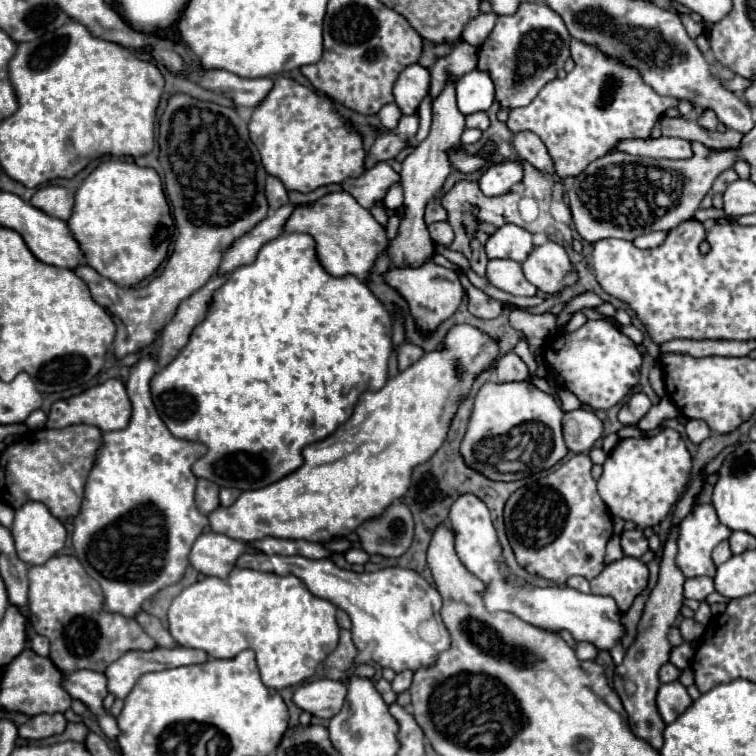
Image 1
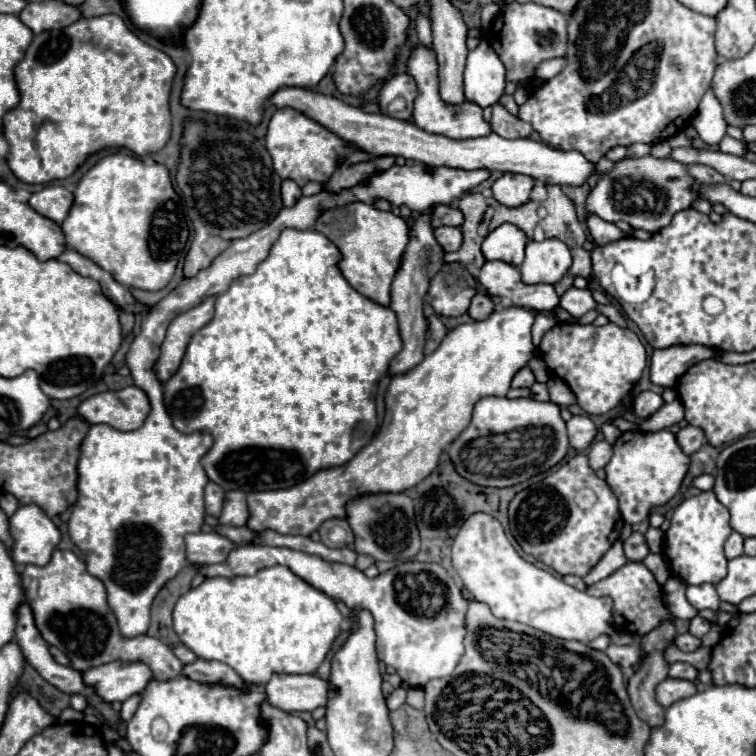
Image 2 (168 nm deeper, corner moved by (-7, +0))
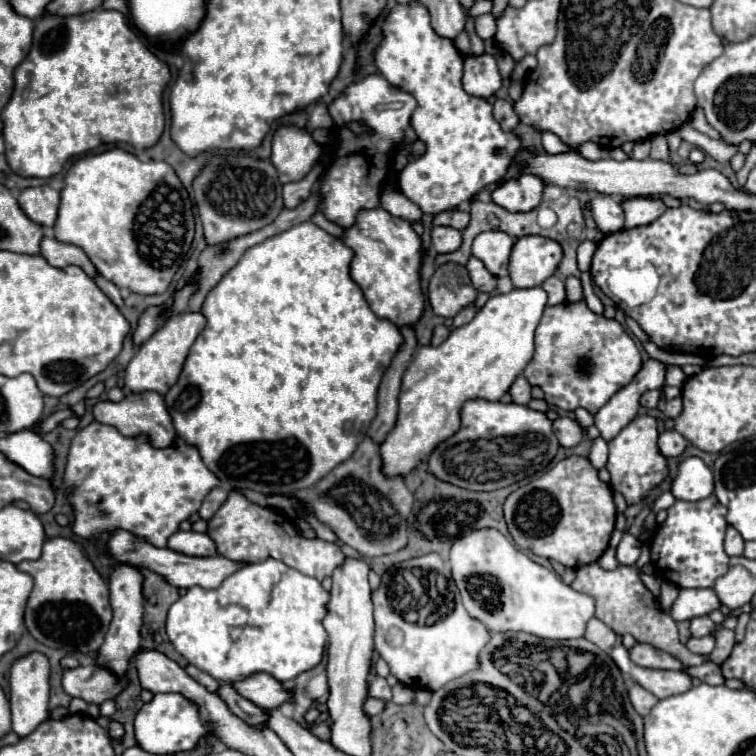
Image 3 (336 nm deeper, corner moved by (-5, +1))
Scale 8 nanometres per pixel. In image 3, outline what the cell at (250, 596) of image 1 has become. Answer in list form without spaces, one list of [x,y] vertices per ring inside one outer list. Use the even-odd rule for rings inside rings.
[[[265,559],[241,567],[217,589],[187,589],[169,609],[167,635],[189,663],[221,683],[235,683],[255,673],[271,673],[285,683],[319,665],[327,645],[323,627],[327,603],[329,593],[317,579]]]

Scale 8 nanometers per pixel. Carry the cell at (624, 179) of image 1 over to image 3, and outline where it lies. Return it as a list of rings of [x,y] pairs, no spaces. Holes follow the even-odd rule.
[[[623,197],[621,207],[625,211],[625,229],[649,225],[667,211],[661,199],[649,199],[649,197]]]

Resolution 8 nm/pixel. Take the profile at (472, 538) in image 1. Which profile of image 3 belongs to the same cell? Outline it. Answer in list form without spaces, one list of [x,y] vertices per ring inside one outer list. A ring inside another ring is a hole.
[[[477,529],[461,535],[449,557],[453,579],[461,591],[463,605],[475,619],[483,621],[491,631],[525,631],[543,639],[579,639],[585,635],[589,619],[595,617],[595,599],[571,589],[563,579],[547,567],[537,565],[525,553],[521,553],[513,543],[509,543],[497,529]]]

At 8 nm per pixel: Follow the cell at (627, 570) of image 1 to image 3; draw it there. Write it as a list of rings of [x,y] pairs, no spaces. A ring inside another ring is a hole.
[[[589,563],[581,569],[577,569],[577,577],[571,583],[571,587],[579,593],[587,593],[597,601],[597,611],[595,617],[601,619],[605,625],[611,625],[611,629],[617,635],[625,635],[631,633],[635,637],[635,641],[641,643],[649,643],[669,655],[673,655],[675,659],[679,659],[685,665],[703,665],[705,661],[709,661],[709,655],[695,655],[691,653],[681,641],[679,641],[679,631],[677,631],[677,623],[673,621],[671,615],[667,615],[655,595],[645,587],[645,583],[639,579],[637,569],[631,565],[619,565],[613,571],[605,571],[601,569],[597,563]]]

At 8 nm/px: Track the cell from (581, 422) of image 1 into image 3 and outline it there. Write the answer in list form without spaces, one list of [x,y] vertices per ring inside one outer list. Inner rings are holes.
[[[559,417],[553,423],[553,429],[557,433],[557,439],[563,447],[575,447],[579,445],[579,441],[583,439],[583,429],[579,427],[579,423],[575,419],[569,417]]]

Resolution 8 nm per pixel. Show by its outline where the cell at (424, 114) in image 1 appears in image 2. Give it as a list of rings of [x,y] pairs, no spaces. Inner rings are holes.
[[[417,14],[417,20],[415,20],[415,30],[417,30],[417,36],[419,40],[425,44],[425,46],[431,46],[431,26],[429,26],[429,18],[425,14]]]

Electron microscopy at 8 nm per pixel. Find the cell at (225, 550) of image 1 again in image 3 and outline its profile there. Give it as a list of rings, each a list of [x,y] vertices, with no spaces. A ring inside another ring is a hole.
[[[177,531],[175,535],[169,537],[167,547],[177,553],[193,555],[193,557],[215,557],[217,555],[215,541],[207,533],[195,533],[195,531]]]

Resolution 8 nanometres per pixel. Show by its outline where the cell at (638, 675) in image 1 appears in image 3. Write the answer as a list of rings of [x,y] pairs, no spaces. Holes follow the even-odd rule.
[[[633,685],[631,689],[629,689],[629,699],[631,699],[631,705],[635,707],[635,711],[641,715],[641,717],[645,717],[645,715],[649,715],[649,711],[657,705],[657,697],[653,695],[653,693],[649,693],[647,689],[643,689],[641,685]]]

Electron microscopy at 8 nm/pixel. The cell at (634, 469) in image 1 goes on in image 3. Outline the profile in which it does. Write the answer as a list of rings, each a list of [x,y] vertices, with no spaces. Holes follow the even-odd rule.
[[[639,415],[635,417],[613,441],[609,441],[609,461],[607,461],[607,471],[613,477],[611,489],[621,493],[627,501],[627,505],[637,505],[643,501],[643,497],[661,485],[665,477],[669,475],[669,465],[667,457],[661,455],[657,447],[659,431],[657,431],[657,421],[649,415]]]

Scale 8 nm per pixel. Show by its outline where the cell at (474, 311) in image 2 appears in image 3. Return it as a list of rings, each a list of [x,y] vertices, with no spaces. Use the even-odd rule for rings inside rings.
[[[467,305],[463,311],[457,313],[457,317],[453,319],[453,325],[455,325],[455,327],[461,327],[461,325],[469,323],[469,321],[473,319],[475,313],[477,313],[477,307],[475,307],[475,305]]]

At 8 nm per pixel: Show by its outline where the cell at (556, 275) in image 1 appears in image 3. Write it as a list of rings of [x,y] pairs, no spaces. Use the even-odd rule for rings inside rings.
[[[529,235],[515,241],[509,261],[513,287],[537,287],[551,277],[563,259],[563,247],[547,237]]]

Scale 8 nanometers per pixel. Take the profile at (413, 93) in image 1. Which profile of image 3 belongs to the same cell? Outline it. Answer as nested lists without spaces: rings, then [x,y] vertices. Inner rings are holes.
[[[367,75],[359,83],[347,87],[331,105],[329,113],[333,117],[333,125],[339,129],[339,149],[337,159],[339,165],[331,165],[327,177],[321,183],[321,193],[325,195],[321,203],[321,213],[341,225],[351,227],[355,223],[355,215],[359,209],[373,209],[379,203],[381,181],[387,173],[387,161],[395,153],[397,141],[403,141],[405,129],[409,127],[409,119],[417,101],[403,89],[391,85],[383,75]],[[347,121],[365,121],[371,127],[371,135],[353,135],[345,129]]]

